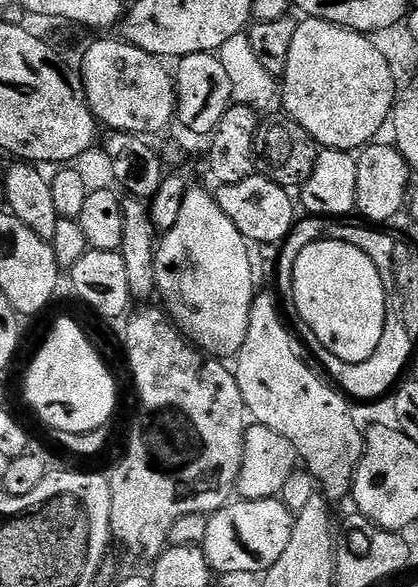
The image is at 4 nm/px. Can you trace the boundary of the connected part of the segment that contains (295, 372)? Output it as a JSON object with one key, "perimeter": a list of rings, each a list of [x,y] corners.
{"perimeter":[[[259,291],[255,295],[248,318],[248,334],[236,357],[238,365],[232,368],[246,411],[257,423],[276,430],[276,434],[292,442],[295,457],[312,473],[321,495],[331,502],[345,496],[347,499],[352,492],[354,471],[362,461],[363,429],[358,429],[354,421],[351,401],[302,361],[303,353],[296,347],[280,311],[279,297],[270,292]]]}

